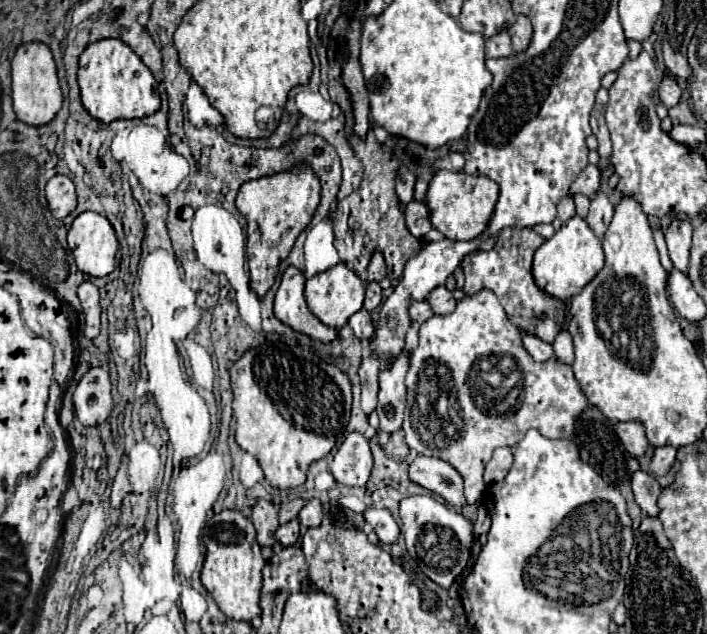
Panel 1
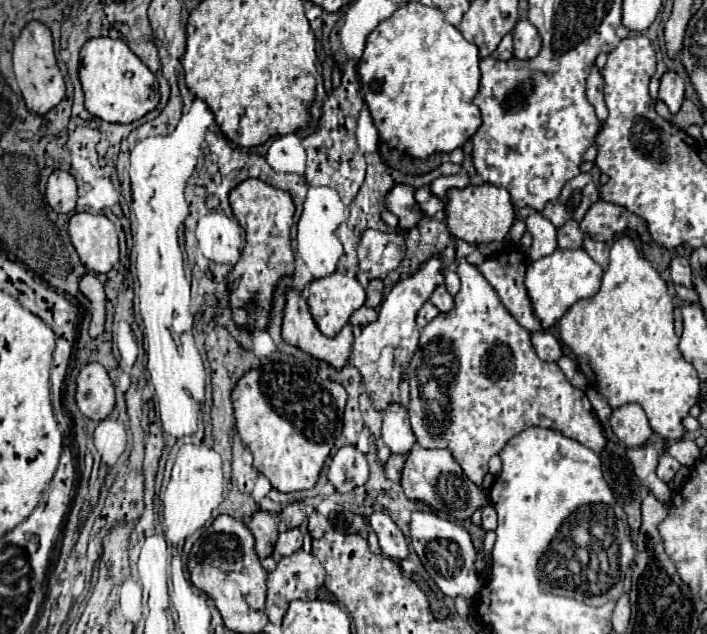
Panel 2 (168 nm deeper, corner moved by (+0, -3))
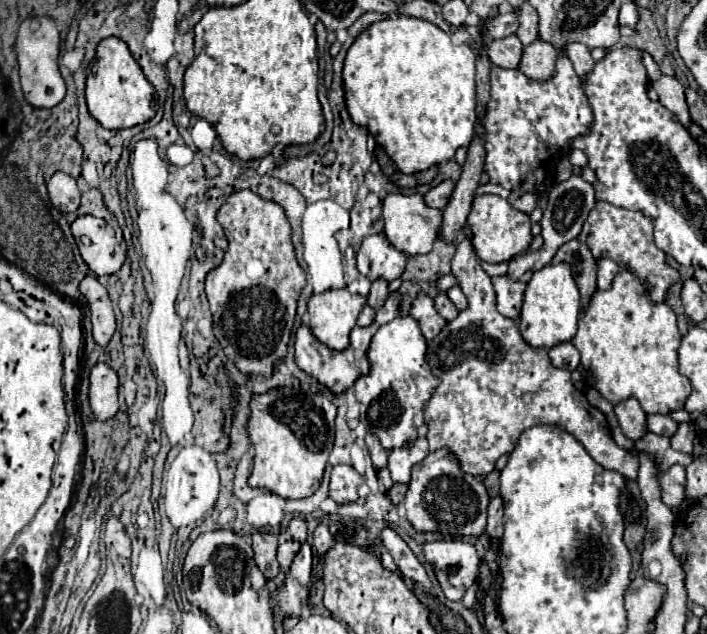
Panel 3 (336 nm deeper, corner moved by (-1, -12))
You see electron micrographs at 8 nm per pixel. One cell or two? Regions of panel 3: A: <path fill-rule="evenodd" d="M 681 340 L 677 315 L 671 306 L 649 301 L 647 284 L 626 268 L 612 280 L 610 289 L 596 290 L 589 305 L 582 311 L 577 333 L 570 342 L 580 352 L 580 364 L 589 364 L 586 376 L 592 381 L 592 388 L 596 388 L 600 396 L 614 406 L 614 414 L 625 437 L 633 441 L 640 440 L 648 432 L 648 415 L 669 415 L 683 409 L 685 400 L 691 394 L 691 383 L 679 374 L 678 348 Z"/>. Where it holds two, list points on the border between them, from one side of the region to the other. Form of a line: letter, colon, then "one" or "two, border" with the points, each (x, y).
A: two, border (614, 407), (619, 401), (633, 396), (648, 414)

